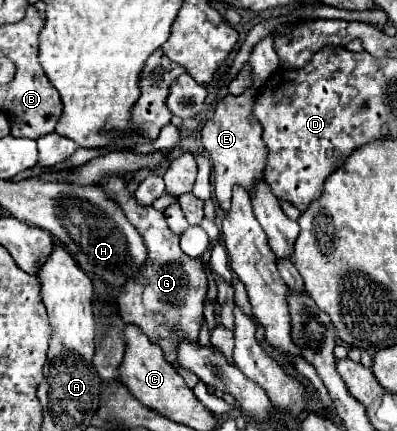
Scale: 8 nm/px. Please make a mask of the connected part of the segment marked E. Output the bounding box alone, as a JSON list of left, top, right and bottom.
[202,90,268,212]

